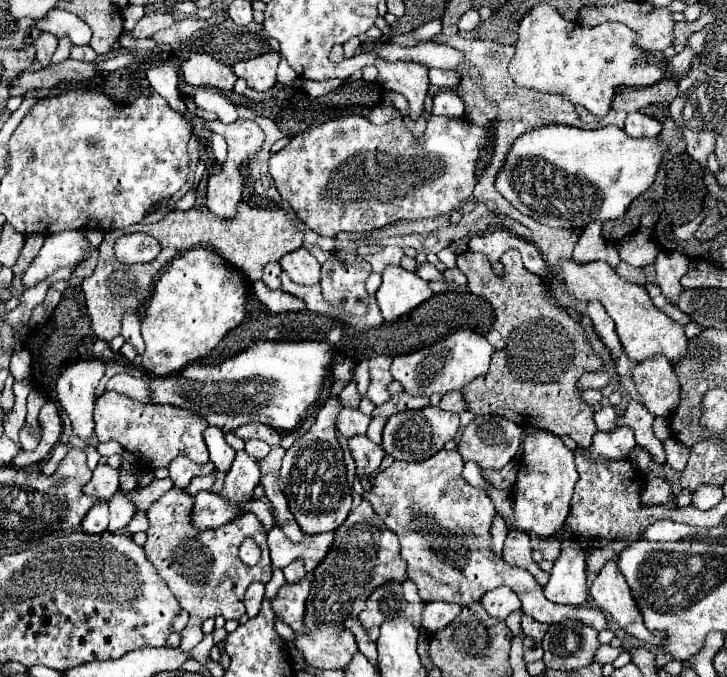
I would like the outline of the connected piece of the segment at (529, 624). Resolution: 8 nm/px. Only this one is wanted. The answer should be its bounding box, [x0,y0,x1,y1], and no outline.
[522,614,548,642]

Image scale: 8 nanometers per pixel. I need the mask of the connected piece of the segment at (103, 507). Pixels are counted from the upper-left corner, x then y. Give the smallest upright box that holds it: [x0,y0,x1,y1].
[82,502,108,534]

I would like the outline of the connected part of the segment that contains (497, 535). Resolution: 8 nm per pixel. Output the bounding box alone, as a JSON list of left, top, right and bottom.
[490,512,508,554]

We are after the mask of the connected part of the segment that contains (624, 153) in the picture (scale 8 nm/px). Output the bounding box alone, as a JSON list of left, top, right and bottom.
[496,126,668,228]

